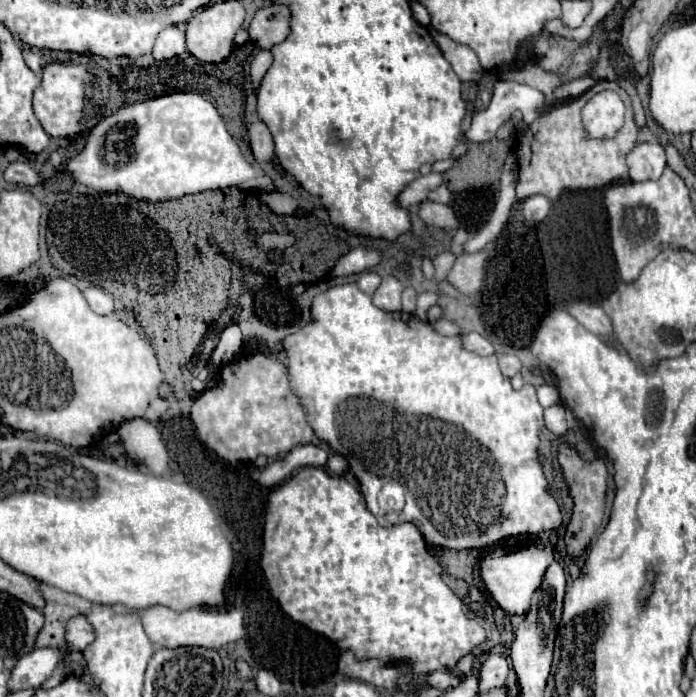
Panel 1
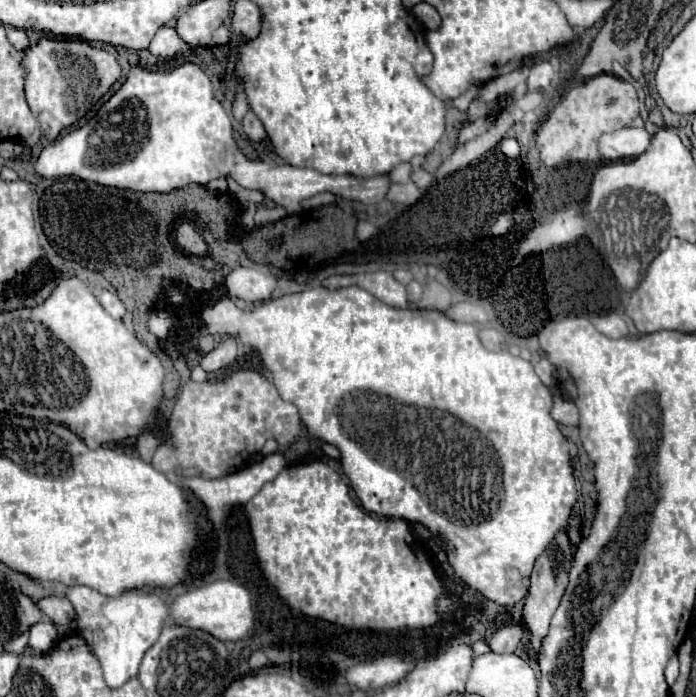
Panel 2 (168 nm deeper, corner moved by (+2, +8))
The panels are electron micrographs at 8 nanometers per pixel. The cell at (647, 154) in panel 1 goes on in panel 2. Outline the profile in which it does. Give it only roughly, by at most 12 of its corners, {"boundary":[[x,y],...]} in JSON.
{"boundary":[[620,128],[596,142],[606,160],[636,158],[650,144],[644,128]]}

